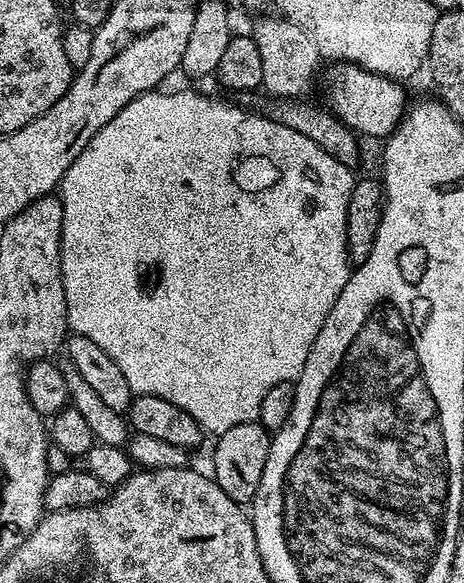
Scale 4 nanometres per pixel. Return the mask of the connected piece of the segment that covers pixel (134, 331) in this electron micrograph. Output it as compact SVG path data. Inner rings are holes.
M154 89L146 94L137 95L127 105L123 105L123 109L119 109L119 113L115 113L115 117L111 117L111 121L107 121L107 125L103 125L103 129L99 129L99 133L95 133L91 141L87 141L87 149L83 149L83 153L79 153L75 161L71 161L71 169L67 169L67 173L61 178L59 184L59 198L63 205L61 276L69 314L69 331L75 335L91 337L91 341L95 341L95 345L99 345L99 349L103 349L103 353L107 353L107 357L111 357L111 361L119 365L123 377L127 377L127 385L131 385L134 396L163 397L163 401L171 401L171 405L179 405L183 413L191 413L191 417L195 417L202 432L209 434L210 431L210 436L216 437L227 429L235 429L235 425L258 422L259 409L268 391L280 383L293 383L301 376L303 365L307 365L307 353L311 353L311 345L315 345L315 337L319 337L319 329L323 329L323 321L327 321L327 313L331 313L331 305L339 301L339 293L343 293L343 285L347 285L351 274L347 249L347 205L353 192L355 175L349 172L352 171L350 164L340 163L335 157L331 157L331 153L319 149L319 145L315 145L311 137L303 137L303 133L295 133L295 129L287 129L287 125L276 123L275 120L269 118L268 114L252 115L251 112L244 111L241 107L232 107L231 104L224 103L221 99L208 99L207 96L196 95L193 91L177 91L174 95L160 95L161 93L160 90ZM77 215L85 215L85 231L89 231L89 235L85 235L85 247L93 251L93 239L97 239L97 243L101 243L101 251L105 251L109 259L117 259L117 263L121 263L121 267L117 267L117 271L113 271L109 279L93 279L93 271L85 271L85 263L81 263L81 279L77 279Z

